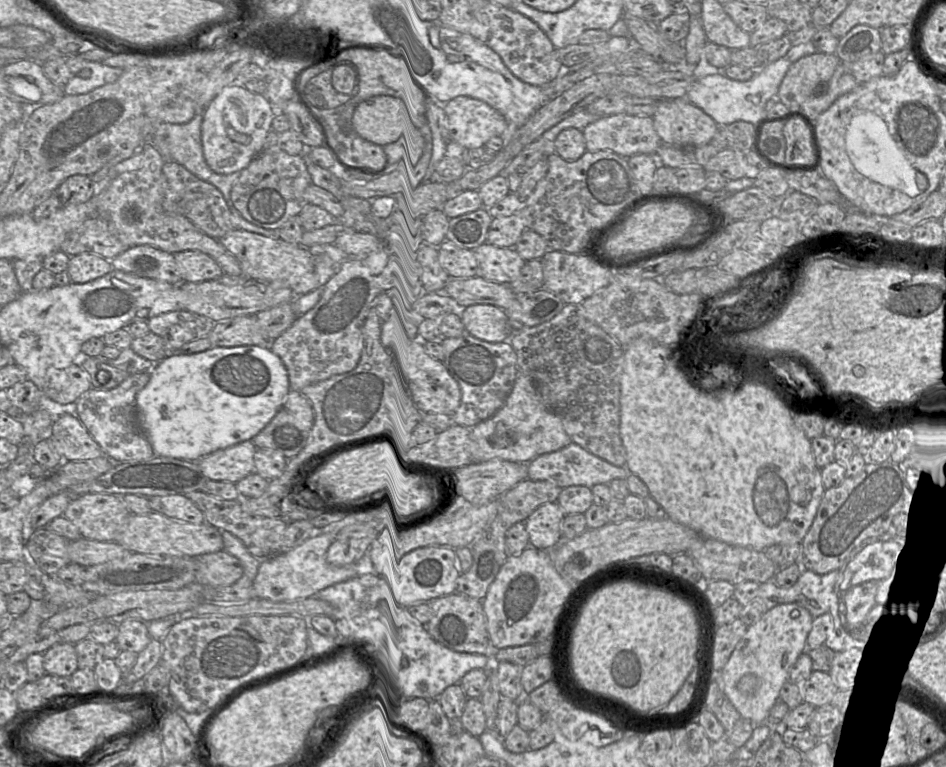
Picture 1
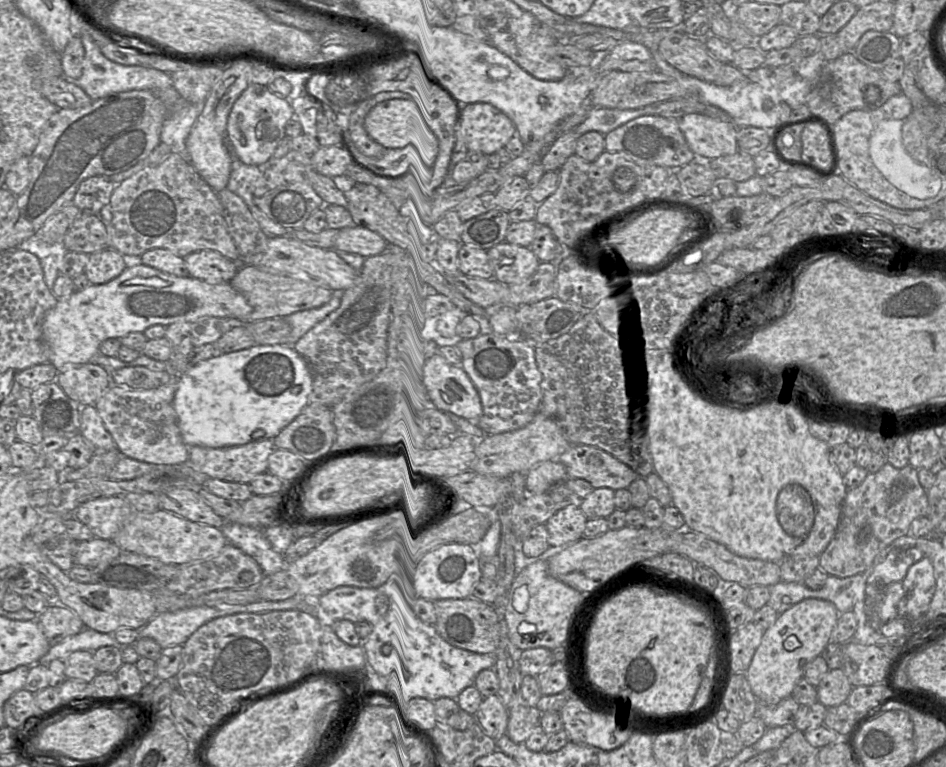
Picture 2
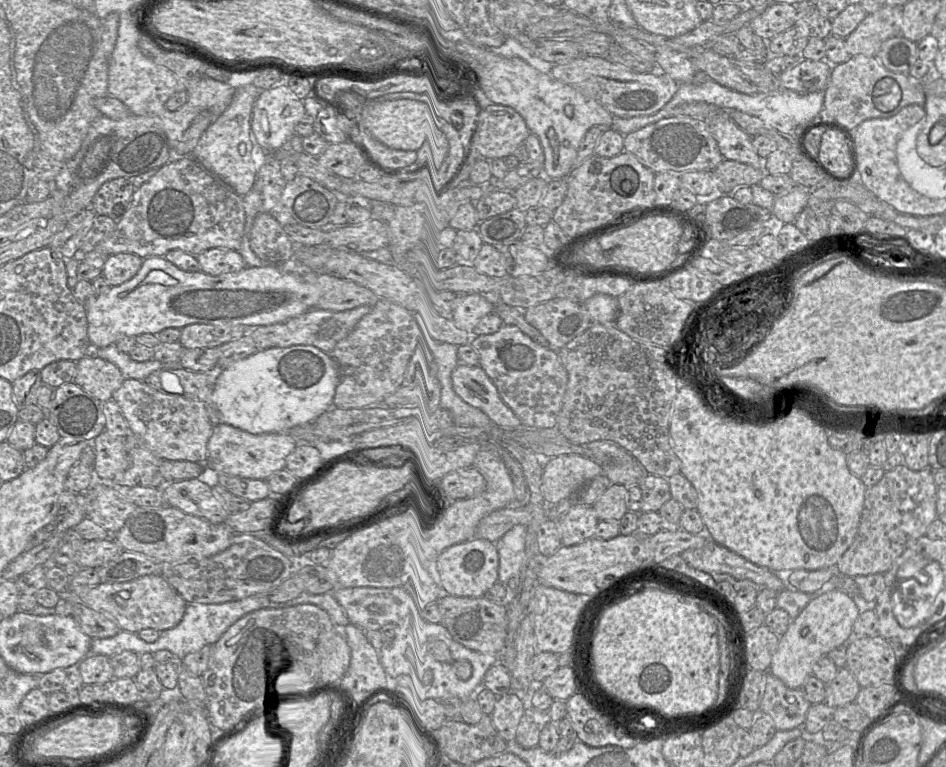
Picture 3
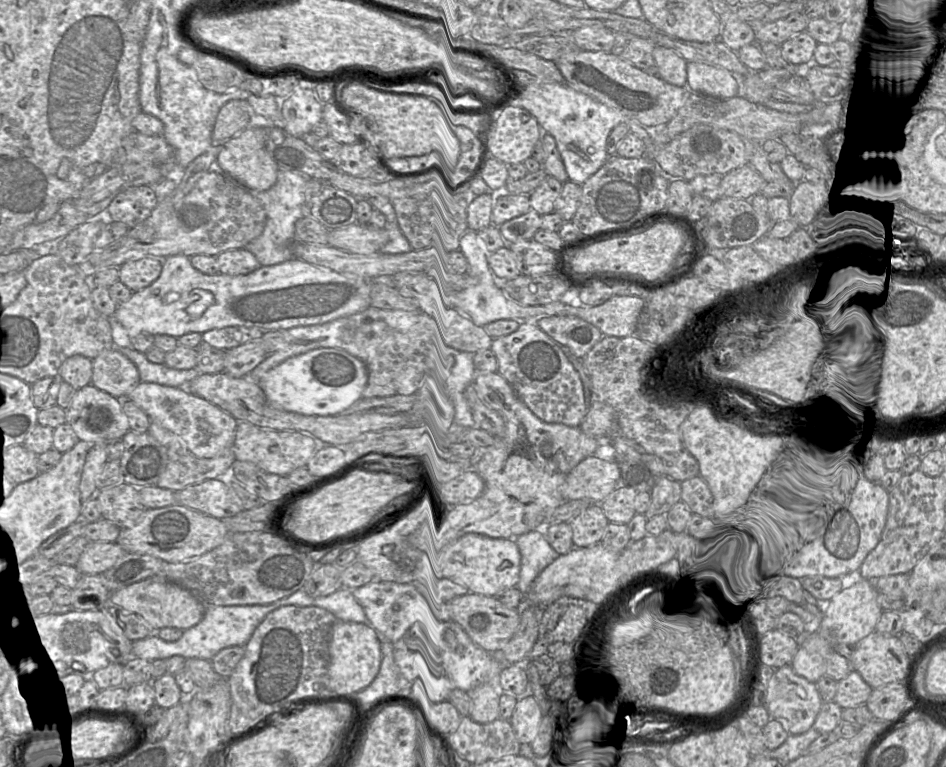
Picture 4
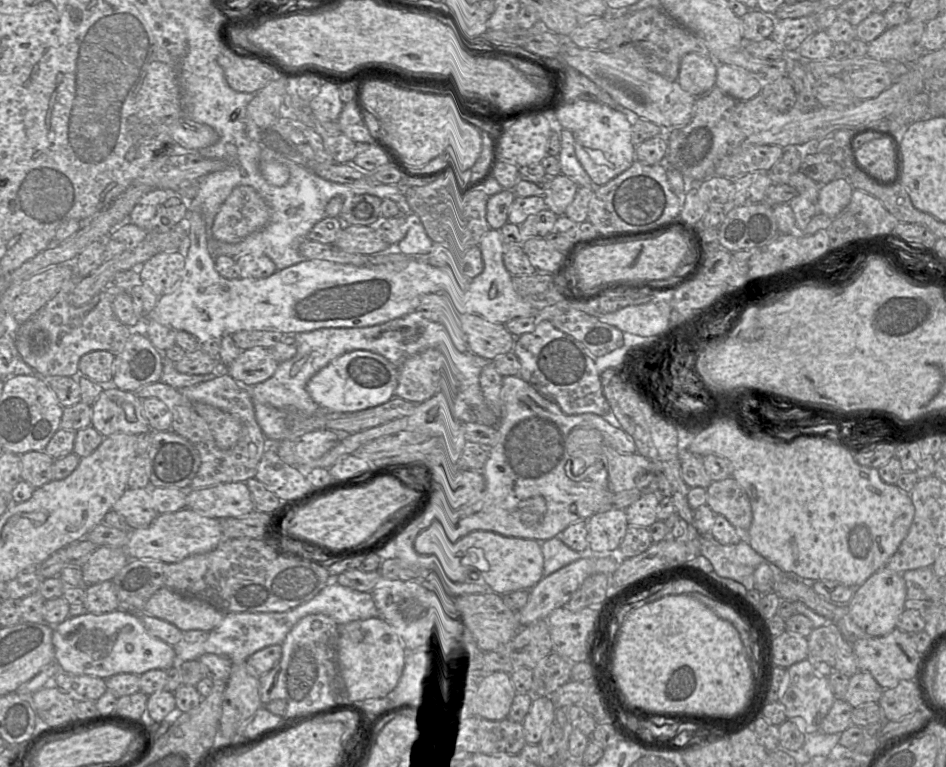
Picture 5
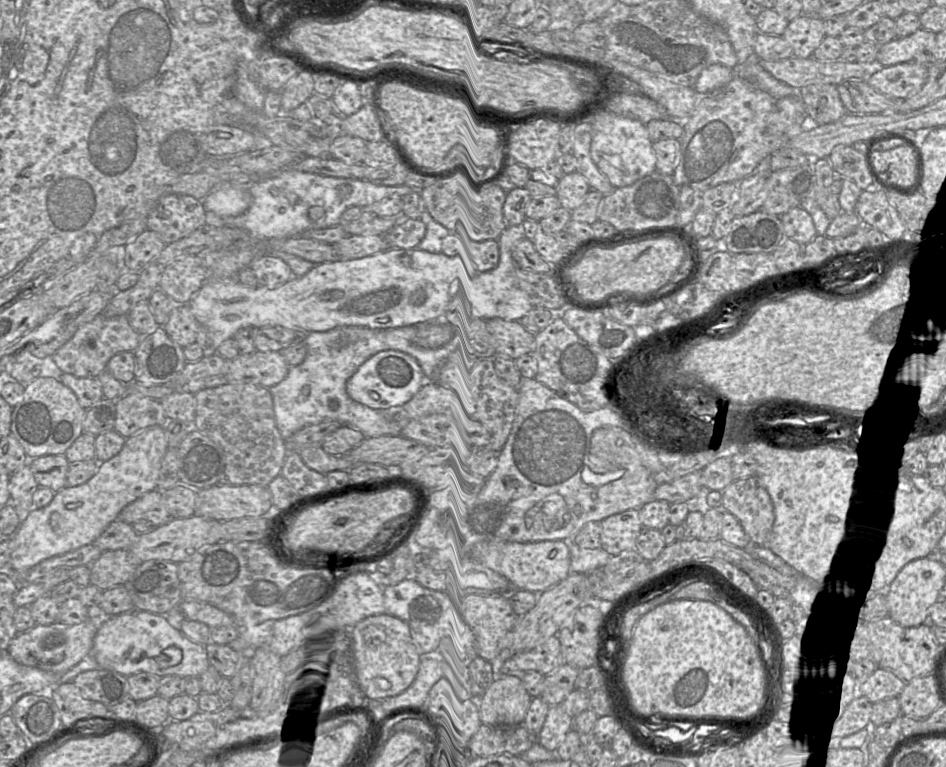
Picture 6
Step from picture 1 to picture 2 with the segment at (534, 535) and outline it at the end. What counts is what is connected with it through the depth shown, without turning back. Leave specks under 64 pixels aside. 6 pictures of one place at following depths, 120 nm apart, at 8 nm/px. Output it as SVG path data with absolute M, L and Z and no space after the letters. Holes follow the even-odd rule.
M566 506L548 519L545 526L551 547L565 547L583 537L587 517L579 506Z

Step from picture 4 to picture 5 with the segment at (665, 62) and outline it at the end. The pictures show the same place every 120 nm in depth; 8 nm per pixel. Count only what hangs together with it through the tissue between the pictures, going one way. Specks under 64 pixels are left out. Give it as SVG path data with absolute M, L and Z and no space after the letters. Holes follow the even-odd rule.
M688 53L680 61L677 82L698 97L715 87L717 66L708 54Z

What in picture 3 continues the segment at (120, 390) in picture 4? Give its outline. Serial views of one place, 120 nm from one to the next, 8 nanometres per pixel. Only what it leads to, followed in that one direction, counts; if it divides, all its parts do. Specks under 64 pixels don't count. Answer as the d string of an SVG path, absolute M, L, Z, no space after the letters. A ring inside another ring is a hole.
M95 355L85 356L76 364L73 382L102 402L112 400L114 392L125 380L116 365Z

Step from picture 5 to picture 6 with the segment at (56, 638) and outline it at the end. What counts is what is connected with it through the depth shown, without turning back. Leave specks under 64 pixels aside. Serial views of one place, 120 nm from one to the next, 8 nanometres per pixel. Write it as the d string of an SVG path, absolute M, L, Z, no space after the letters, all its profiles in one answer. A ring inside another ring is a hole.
M140 610L107 616L94 637L90 657L96 661L100 669L113 670L127 677L140 672L150 673L157 677L167 675L199 677L210 667L205 645L191 641L181 631L174 628L166 616Z

